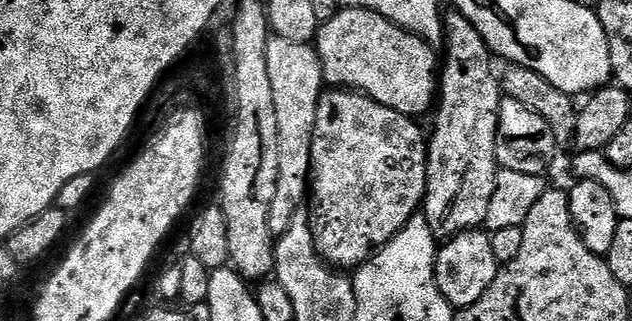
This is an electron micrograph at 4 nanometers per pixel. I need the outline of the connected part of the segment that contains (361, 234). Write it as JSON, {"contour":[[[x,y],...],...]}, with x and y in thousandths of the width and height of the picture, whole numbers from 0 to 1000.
{"contour":[[[519,274],[506,299],[500,383],[497,386],[497,424],[494,427],[494,536],[491,545],[491,601],[484,617],[484,664],[487,695],[494,713],[494,754],[508,804],[527,835],[536,835],[544,847],[562,844],[574,816],[581,816],[601,769],[616,754],[646,688],[666,651],[671,598],[674,592],[674,548],[677,545],[677,430],[674,405],[663,393],[657,364],[623,349],[623,336],[611,336],[598,324],[579,293],[549,274]]]}

